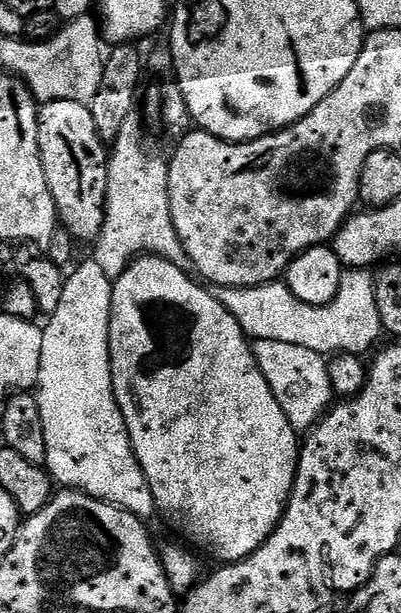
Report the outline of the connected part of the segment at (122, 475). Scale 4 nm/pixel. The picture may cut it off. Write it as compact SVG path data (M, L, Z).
M93 260L79 261L66 278L60 304L56 312L49 315L47 322L50 323L45 323L42 331L44 348L40 352L40 376L36 387L40 421L44 424L44 445L48 448L45 469L59 487L76 490L112 504L119 510L132 512L137 518L150 520L156 514L152 488L136 460L112 384L110 313L113 291L113 281L104 276L100 264Z

